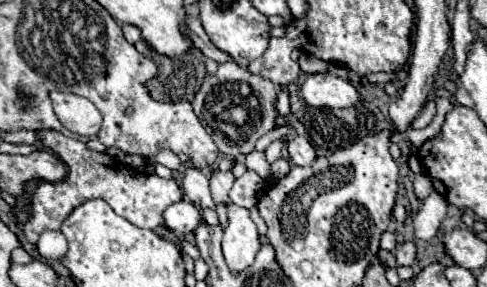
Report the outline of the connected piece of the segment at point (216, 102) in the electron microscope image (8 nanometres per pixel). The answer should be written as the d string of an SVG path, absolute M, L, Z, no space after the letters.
M220 63L218 71L204 79L200 91L196 93L196 97L192 101L192 107L194 107L196 117L204 125L204 129L214 139L216 147L220 149L220 153L232 155L232 157L240 157L240 155L246 155L246 153L254 151L256 141L262 135L266 135L268 131L272 131L276 127L276 119L278 119L276 89L274 89L274 85L270 81L266 81L266 79L260 79L260 77L248 73L246 67L238 67L236 63Z

